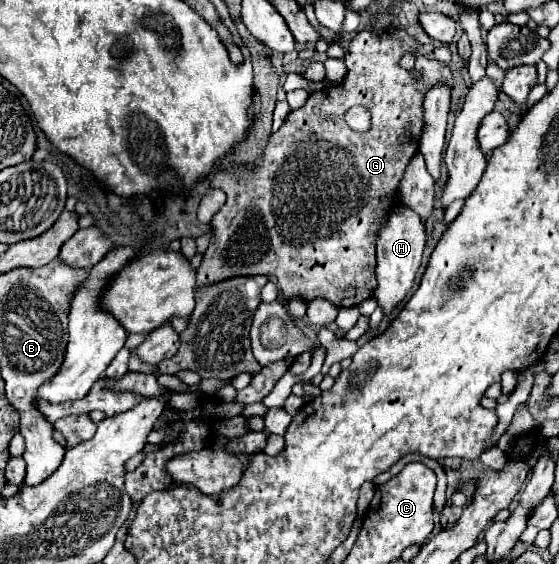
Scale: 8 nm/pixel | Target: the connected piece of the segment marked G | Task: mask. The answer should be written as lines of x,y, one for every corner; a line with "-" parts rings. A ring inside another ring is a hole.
390,26
388,32
374,32
374,30
362,30
354,36
354,40
350,42
348,50
346,50
346,58
344,58
346,66
348,66
348,74
344,76
344,80
332,88
324,88
324,90
318,90
318,92
312,92
308,102
290,112
290,116
286,116
282,128
278,132
274,132
270,138
268,138
268,144
266,148
262,150
260,158
256,160
256,168
250,172
248,166
242,166
238,164
234,170
218,170
210,182
212,188
220,188
226,192
228,200
226,204
222,206
222,210
212,218
212,226
214,226
214,238
206,250
206,256
204,256
204,262
202,266
198,268
198,286
202,284
210,284
214,280
226,280
226,276
256,276
256,274
272,274
278,278
278,288
286,300
294,298
294,296
300,296
302,300
314,300
314,298
326,298
330,300
334,306
342,308
342,306
358,306
360,302
364,302
366,298
372,298
374,294
374,288
376,288
376,278
374,278
374,268
376,268
376,238
378,234
382,232
384,224
388,222
388,214
400,204
400,198
398,198
398,184
402,180
402,174
408,166
408,162
412,160
412,156
418,152
418,144
420,144
420,136
422,136
422,128
424,128
424,110
422,110
422,100
424,100
424,94
438,82
444,82
448,88
452,88
452,72
450,72
450,66
444,64
444,62
438,62
438,60
432,60
424,54
418,52
418,40
414,36
410,36
406,30
400,30
396,26
-
404,54
412,54
416,58
416,68
424,72
424,78
416,80
412,78
412,74
400,66
400,60
-
356,104
362,104
370,110
372,114
372,128
366,132
366,134
358,134
358,132
352,132
348,128
348,124
344,122
344,114
348,108
356,106

